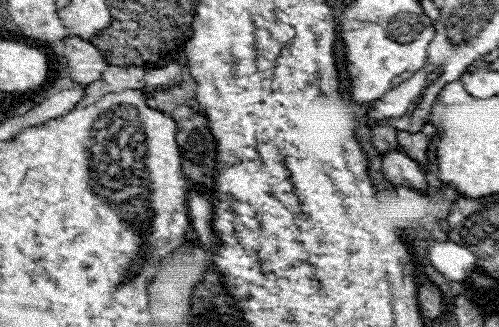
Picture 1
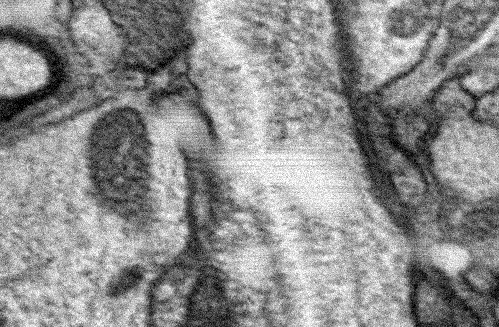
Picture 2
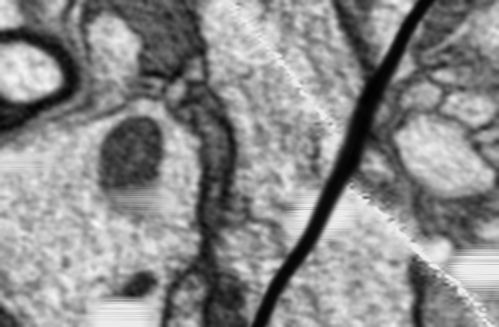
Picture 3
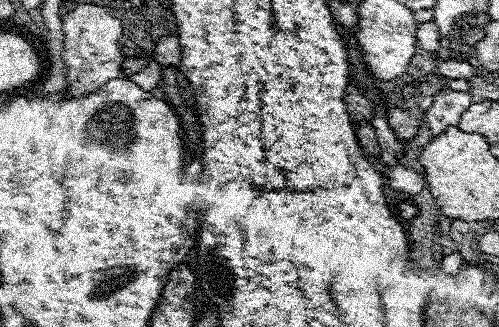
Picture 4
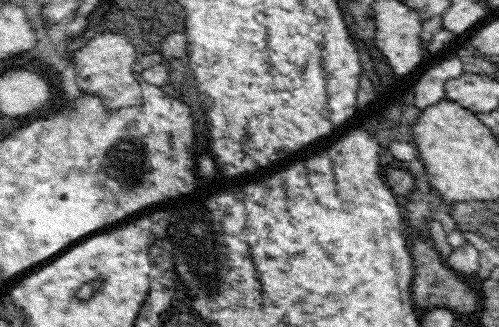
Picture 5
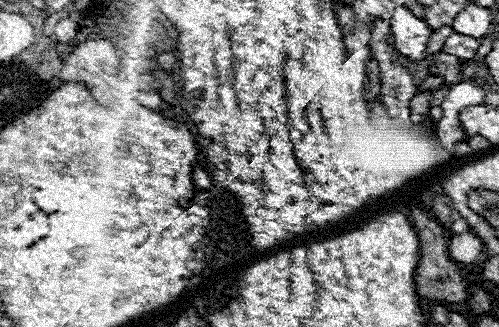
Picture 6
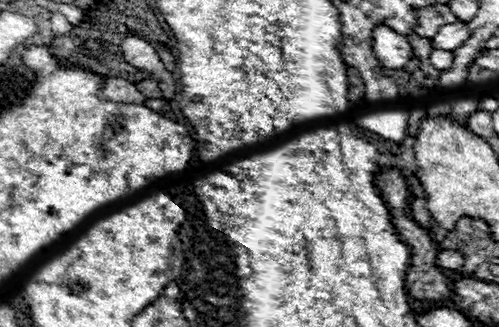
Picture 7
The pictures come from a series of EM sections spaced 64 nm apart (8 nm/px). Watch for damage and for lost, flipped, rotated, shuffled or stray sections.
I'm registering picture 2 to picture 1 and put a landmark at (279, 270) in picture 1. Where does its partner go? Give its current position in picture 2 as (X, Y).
(279, 276)

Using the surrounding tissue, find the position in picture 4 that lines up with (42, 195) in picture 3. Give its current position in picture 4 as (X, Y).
(40, 187)

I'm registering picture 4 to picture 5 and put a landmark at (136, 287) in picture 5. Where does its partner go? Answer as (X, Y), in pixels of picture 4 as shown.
(149, 290)

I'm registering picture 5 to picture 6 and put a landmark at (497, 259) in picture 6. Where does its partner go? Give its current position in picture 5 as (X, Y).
(493, 268)

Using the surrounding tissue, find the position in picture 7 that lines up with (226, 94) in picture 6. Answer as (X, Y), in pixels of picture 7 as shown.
(225, 98)

